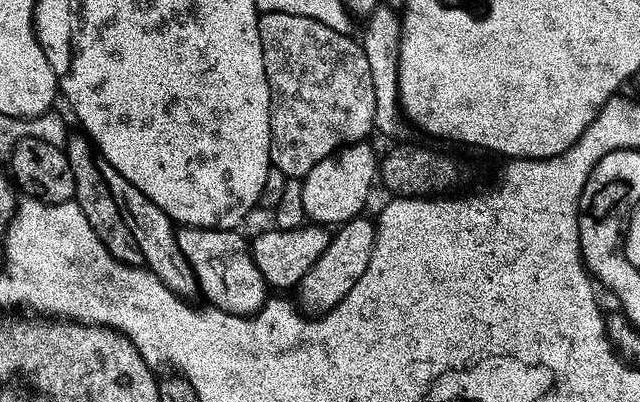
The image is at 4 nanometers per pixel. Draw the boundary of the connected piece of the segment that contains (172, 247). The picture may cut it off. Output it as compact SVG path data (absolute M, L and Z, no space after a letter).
M102 162L100 169L103 173L103 181L107 183L107 189L111 191L111 197L115 197L115 201L120 203L127 225L143 253L144 266L161 278L162 283L172 289L176 295L189 297L192 291L196 292L198 290L197 281L194 279L192 271L183 262L181 252L177 249L178 228L173 220L169 219L167 213L163 213L163 209L159 209L143 193L139 193L139 189L135 189L135 185L131 185L131 181L127 181L127 177L120 175L110 163Z

